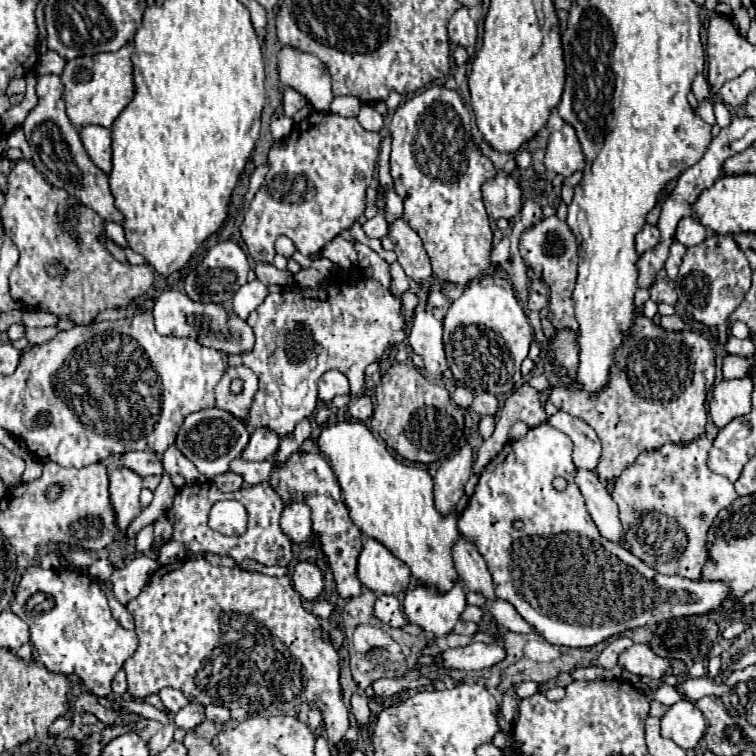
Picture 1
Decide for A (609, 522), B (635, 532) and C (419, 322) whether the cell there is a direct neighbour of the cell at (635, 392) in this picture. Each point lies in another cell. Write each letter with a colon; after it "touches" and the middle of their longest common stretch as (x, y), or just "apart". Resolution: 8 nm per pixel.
A: touches (598, 477)
B: touches (657, 448)
C: apart

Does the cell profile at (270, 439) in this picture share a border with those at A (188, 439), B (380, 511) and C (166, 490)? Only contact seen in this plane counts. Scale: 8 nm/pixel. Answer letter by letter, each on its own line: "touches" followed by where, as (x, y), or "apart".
A: touches (247, 444)
B: apart
C: apart

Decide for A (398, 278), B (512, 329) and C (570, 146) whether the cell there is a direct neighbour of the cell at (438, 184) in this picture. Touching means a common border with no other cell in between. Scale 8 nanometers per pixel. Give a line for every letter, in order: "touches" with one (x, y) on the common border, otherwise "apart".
A: apart
B: touches (484, 276)
C: apart

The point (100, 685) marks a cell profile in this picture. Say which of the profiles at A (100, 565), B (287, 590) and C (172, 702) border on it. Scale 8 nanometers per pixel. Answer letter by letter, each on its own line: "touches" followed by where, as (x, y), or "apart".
A: touches (92, 577)
B: touches (135, 650)
C: apart

